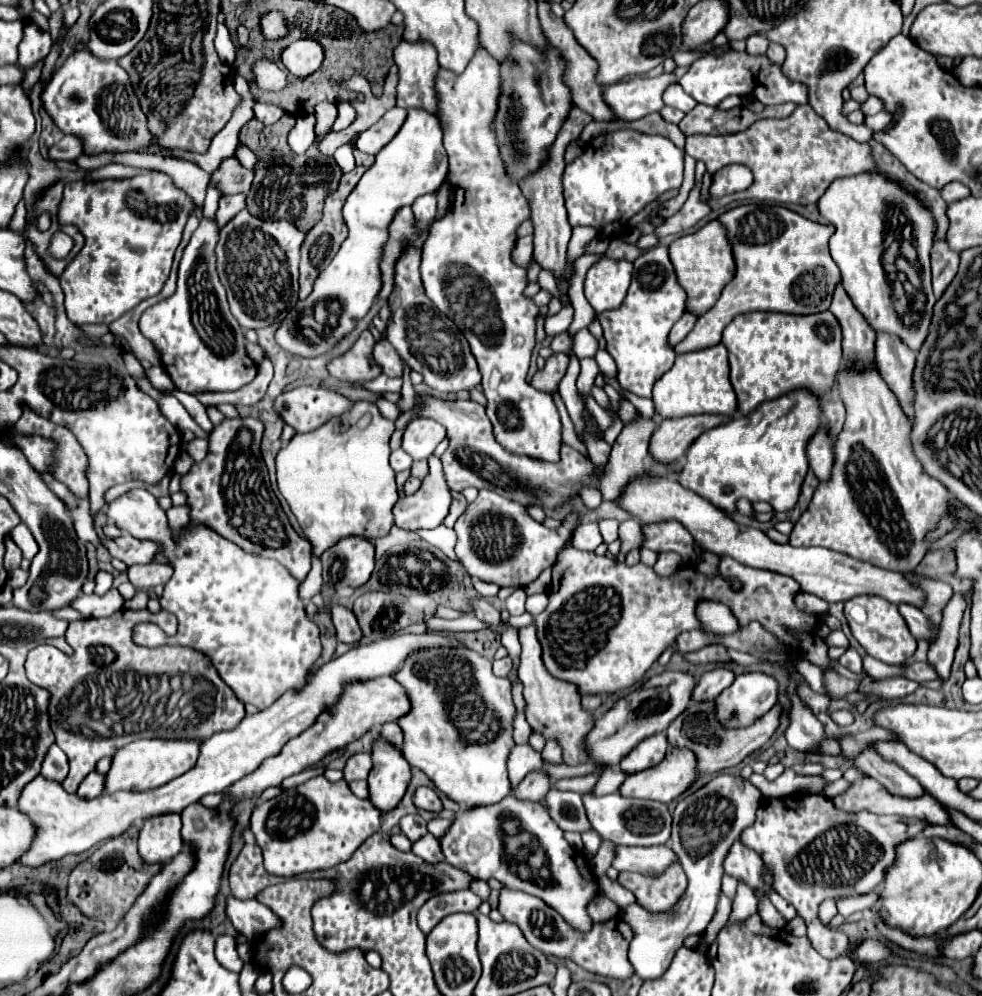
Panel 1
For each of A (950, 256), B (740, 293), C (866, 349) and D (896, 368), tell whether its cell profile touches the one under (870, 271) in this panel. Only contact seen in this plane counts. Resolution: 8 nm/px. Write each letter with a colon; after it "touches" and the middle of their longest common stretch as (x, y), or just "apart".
A: touches (930, 270)
B: touches (830, 252)
C: touches (856, 308)
D: touches (899, 338)

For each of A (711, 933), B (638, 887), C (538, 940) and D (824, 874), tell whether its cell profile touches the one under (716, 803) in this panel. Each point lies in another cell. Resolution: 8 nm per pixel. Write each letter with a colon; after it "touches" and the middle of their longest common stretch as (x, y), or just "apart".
A: touches (714, 914)
B: touches (679, 897)
C: touches (630, 942)
D: touches (755, 818)

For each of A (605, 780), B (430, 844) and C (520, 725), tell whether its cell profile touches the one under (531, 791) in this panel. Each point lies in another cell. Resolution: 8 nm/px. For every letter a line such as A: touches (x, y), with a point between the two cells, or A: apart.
A: apart
B: apart
C: apart

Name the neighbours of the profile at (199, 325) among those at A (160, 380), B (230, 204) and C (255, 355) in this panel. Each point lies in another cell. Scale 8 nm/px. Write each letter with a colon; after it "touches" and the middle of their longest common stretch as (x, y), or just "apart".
A: touches (169, 375)
B: touches (217, 225)
C: touches (248, 355)

